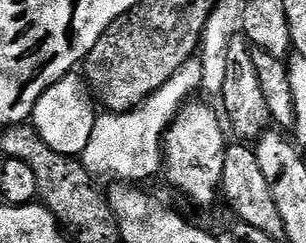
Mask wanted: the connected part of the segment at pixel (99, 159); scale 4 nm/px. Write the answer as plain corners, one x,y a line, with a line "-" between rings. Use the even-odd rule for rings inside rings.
194,58
187,61
173,78
137,108
130,112
106,111
98,115
91,141
81,155
86,171
93,176
111,174
117,176
113,178
127,182
141,182
137,180
147,180
159,170
162,171
164,135
192,97
189,95
201,87
201,61

